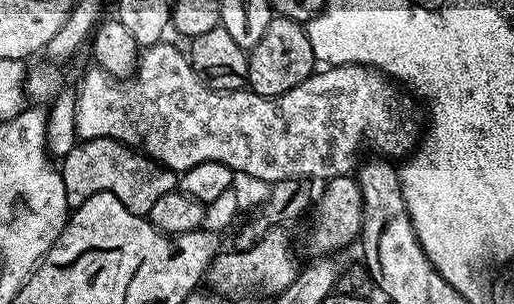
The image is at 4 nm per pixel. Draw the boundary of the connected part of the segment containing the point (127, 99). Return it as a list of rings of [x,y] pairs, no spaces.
[[[169,41],[144,48],[137,60],[136,71],[128,79],[115,81],[100,67],[93,65],[90,68],[81,84],[75,87],[78,140],[114,139],[178,173],[191,169],[191,165],[203,165],[203,161],[219,161],[238,176],[250,175],[265,185],[284,179],[328,181],[350,174],[358,166],[357,154],[364,147],[374,147],[377,150],[374,152],[385,157],[408,156],[423,131],[423,111],[418,100],[396,79],[359,63],[329,65],[314,70],[302,83],[295,85],[295,89],[275,97],[263,97],[248,89],[210,91],[190,65],[188,54],[182,48],[180,51],[172,47]]]

